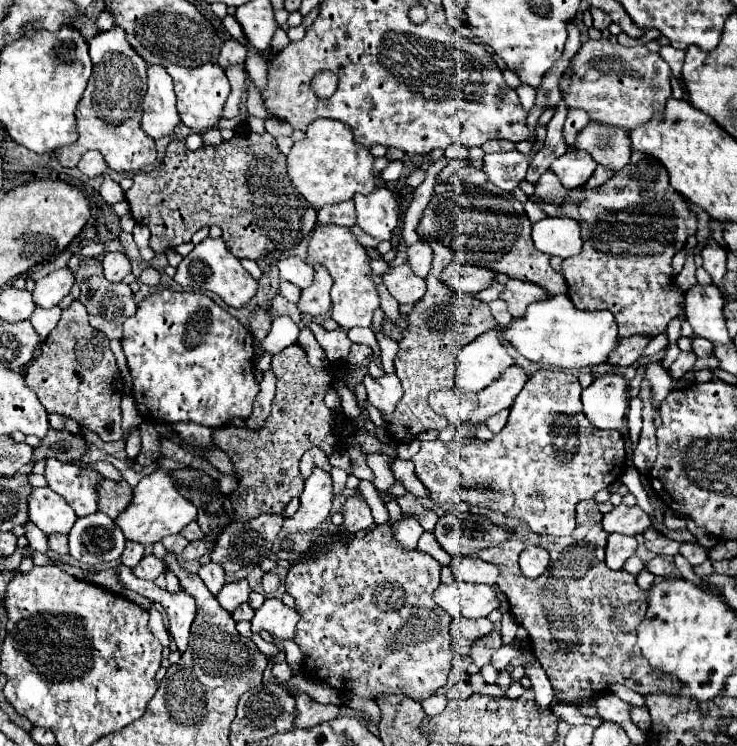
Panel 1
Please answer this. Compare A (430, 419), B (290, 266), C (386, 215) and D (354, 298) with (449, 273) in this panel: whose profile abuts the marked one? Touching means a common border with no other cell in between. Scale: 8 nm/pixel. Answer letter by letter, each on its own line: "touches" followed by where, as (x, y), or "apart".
A: touches (452, 288)
B: apart
C: apart
D: apart

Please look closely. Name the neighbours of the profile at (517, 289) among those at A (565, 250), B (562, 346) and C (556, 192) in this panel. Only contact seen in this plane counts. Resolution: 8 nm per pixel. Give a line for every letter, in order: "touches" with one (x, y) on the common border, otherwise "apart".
A: apart
B: touches (528, 306)
C: apart

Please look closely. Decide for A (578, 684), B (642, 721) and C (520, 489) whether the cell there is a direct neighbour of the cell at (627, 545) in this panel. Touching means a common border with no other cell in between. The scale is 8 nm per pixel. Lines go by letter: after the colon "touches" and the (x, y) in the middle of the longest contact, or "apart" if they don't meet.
A: touches (604, 557)
B: apart
C: apart

